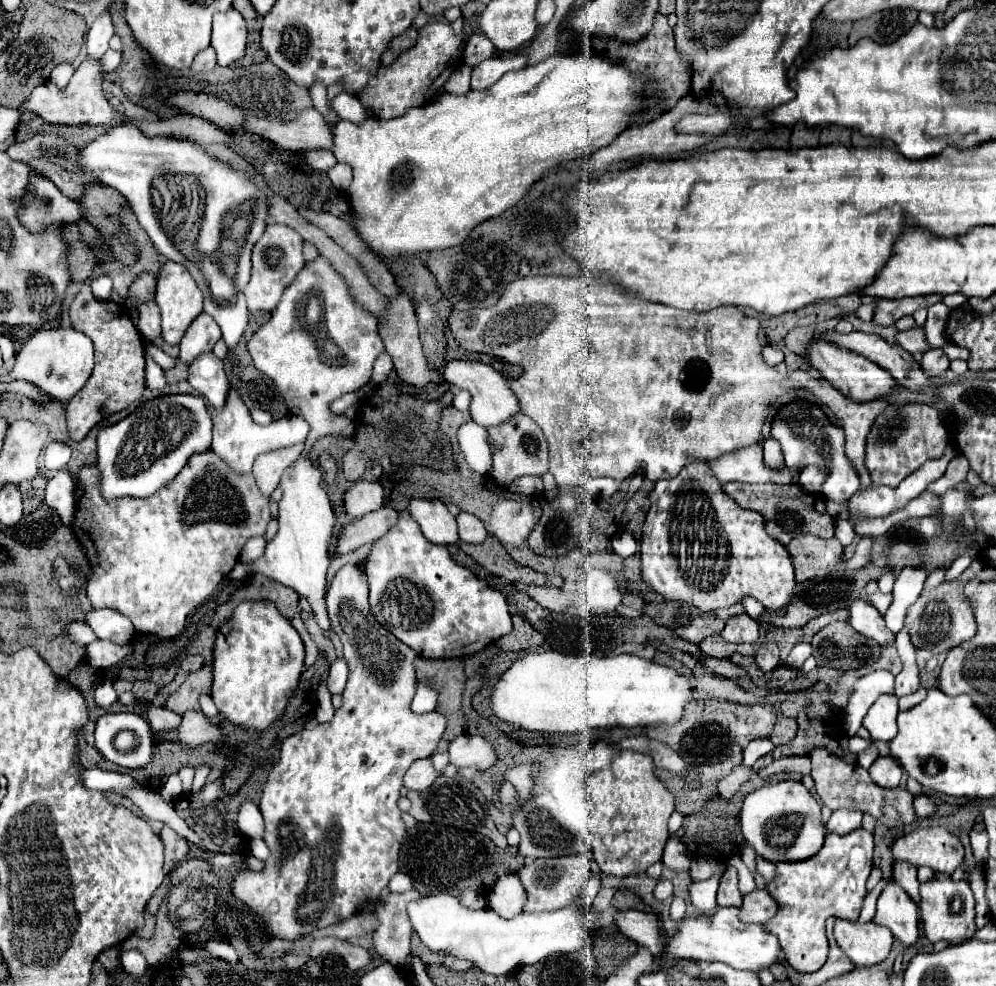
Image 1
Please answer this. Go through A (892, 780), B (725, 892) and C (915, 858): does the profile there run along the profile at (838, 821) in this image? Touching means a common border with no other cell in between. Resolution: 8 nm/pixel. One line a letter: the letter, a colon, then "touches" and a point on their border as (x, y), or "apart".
A: apart
B: apart
C: apart

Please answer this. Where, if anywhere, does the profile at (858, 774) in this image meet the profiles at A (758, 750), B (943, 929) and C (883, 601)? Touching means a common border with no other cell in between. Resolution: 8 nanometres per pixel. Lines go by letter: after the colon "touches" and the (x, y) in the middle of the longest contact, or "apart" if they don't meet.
A: apart
B: apart
C: apart

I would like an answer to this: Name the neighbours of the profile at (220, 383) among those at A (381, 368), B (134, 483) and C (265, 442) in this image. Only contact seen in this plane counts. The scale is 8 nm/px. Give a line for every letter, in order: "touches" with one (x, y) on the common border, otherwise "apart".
A: apart
B: touches (206, 403)
C: touches (225, 402)

